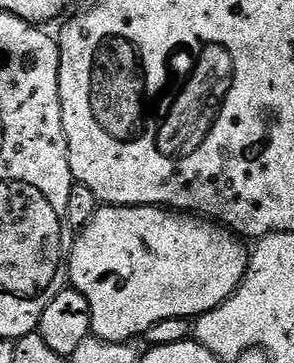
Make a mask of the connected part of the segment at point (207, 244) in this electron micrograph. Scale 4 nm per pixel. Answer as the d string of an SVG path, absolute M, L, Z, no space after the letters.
M103 204L100 205L99 210L95 213L95 219L84 230L78 231L77 237L74 239L71 248L69 282L77 292L81 292L81 296L85 296L85 300L89 300L92 335L106 342L130 343L132 340L135 340L131 338L137 337L138 334L139 337L146 335L147 330L153 328L153 324L161 324L161 320L169 320L170 318L194 320L200 314L220 306L229 296L233 296L233 292L239 287L247 271L249 250L248 247L245 248L242 244L244 245L226 226L214 220L196 216L191 212L176 212L162 206L108 206Z

